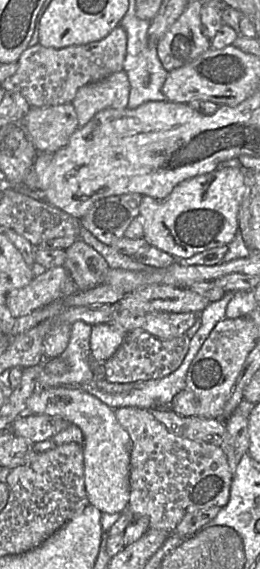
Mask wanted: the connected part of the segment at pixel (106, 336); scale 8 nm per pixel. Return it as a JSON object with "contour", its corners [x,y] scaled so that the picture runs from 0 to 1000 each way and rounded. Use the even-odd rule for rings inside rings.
{"contour":[[[435,569],[362,571],[342,598],[350,629],[381,638],[423,631],[469,605],[481,587]]]}

